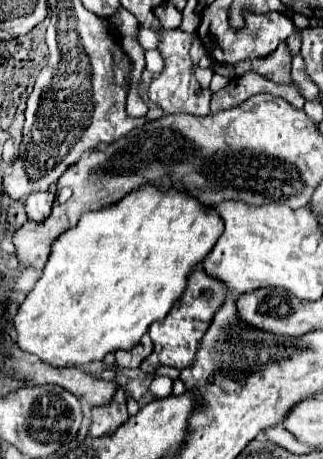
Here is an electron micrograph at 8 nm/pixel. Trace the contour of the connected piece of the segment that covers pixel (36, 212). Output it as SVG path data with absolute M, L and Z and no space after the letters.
M50 190L46 192L34 192L26 198L26 212L28 218L34 222L42 222L50 216L52 212L52 204L54 204L54 194Z

